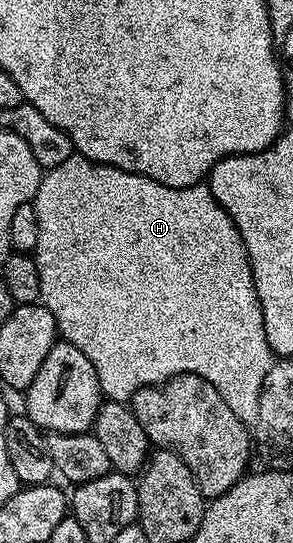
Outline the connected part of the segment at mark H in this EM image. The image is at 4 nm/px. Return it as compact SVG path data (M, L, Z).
M72 153L69 161L61 161L61 165L50 168L44 174L35 194L33 206L37 213L37 245L33 258L37 265L37 273L41 273L39 298L43 306L49 309L49 313L53 313L58 334L66 342L77 345L77 349L81 349L81 353L85 353L85 357L93 361L93 369L97 369L100 392L107 399L127 403L142 387L152 387L178 375L200 375L202 379L209 381L209 385L213 385L213 389L217 389L217 393L221 393L225 405L229 405L229 409L237 413L242 423L255 424L259 416L265 373L269 373L273 356L269 337L265 337L261 301L257 297L257 289L247 250L241 241L241 233L233 225L229 213L225 213L225 209L213 197L210 186L161 185L144 175L129 173L104 163L94 163L84 155Z

